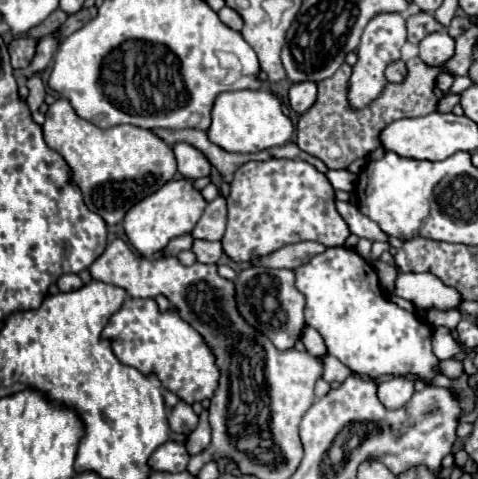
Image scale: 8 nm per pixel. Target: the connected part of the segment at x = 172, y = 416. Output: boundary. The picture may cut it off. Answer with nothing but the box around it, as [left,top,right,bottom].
[169,402,197,436]

